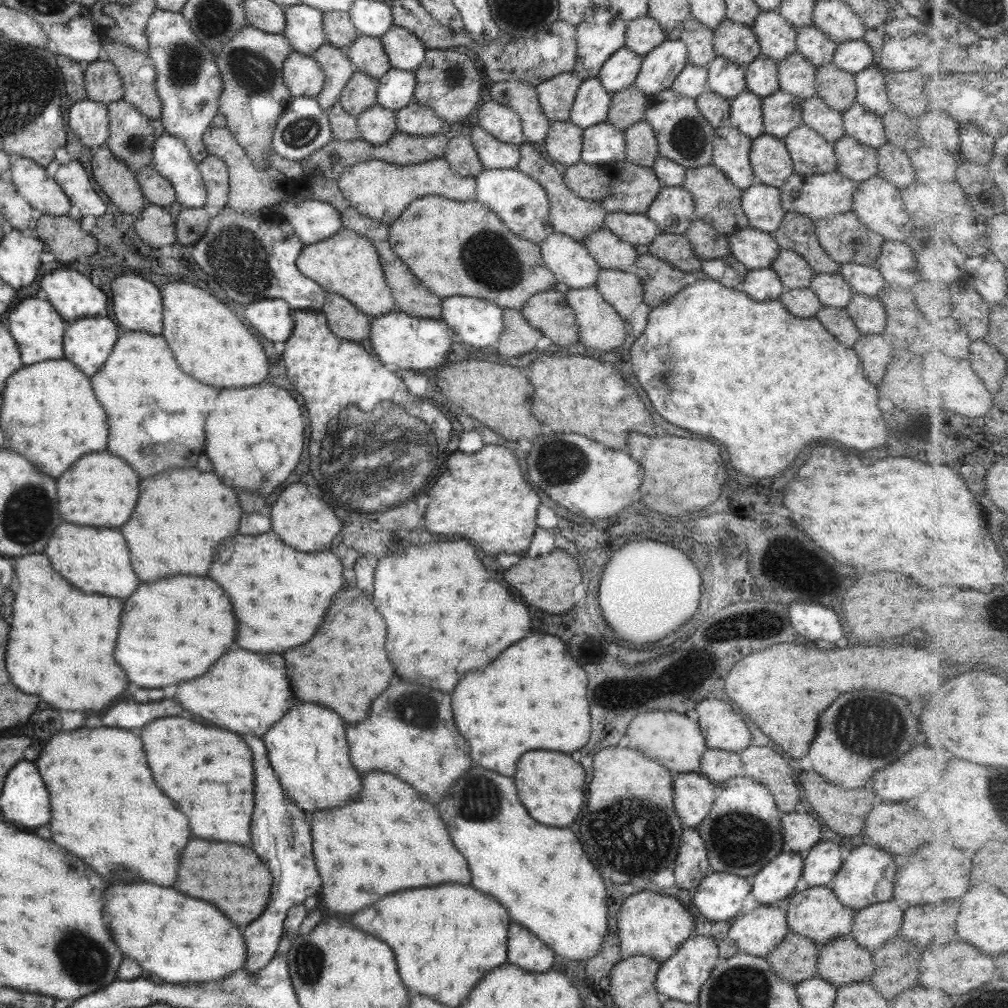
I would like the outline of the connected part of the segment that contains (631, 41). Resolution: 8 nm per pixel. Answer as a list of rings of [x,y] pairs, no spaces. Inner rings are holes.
[[[648,14],[626,21],[624,47],[642,57],[665,40],[659,23]]]

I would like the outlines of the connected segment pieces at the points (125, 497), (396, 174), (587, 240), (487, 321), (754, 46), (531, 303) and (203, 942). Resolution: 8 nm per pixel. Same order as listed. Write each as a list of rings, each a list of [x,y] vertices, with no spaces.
[[[93,452],[79,458],[57,478],[57,498],[59,514],[65,522],[79,526],[117,528],[125,524],[133,512],[137,500],[137,474],[123,460],[107,452]]]
[[[444,158],[410,165],[392,165],[371,159],[347,167],[337,178],[339,190],[355,211],[386,225],[395,221],[412,200],[425,195],[442,196],[459,202],[473,201],[475,185],[474,177],[459,177],[454,174]]]
[[[603,224],[583,237],[583,244],[589,255],[601,269],[631,271],[637,258],[635,246],[613,235]]]
[[[466,296],[441,301],[441,318],[456,338],[475,348],[493,348],[503,330],[503,310],[496,304]]]
[[[723,19],[712,30],[713,51],[736,65],[746,66],[760,54],[755,34],[748,25]]]
[[[555,289],[536,292],[521,308],[523,318],[561,348],[579,340],[579,328],[565,295]]]
[[[139,882],[129,886],[109,886],[105,890],[105,912],[111,936],[125,958],[133,958],[164,983],[198,984],[217,982],[245,964],[245,941],[215,906],[187,898],[173,888]]]

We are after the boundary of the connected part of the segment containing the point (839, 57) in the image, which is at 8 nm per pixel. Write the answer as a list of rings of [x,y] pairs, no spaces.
[[[862,38],[849,40],[836,45],[832,62],[841,71],[854,75],[872,64],[873,55],[874,52]]]

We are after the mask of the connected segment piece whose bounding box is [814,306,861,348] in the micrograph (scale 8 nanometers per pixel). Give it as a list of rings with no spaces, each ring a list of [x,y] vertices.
[[[822,306],[814,317],[821,323],[823,329],[834,336],[845,348],[852,348],[861,336],[844,309]]]

